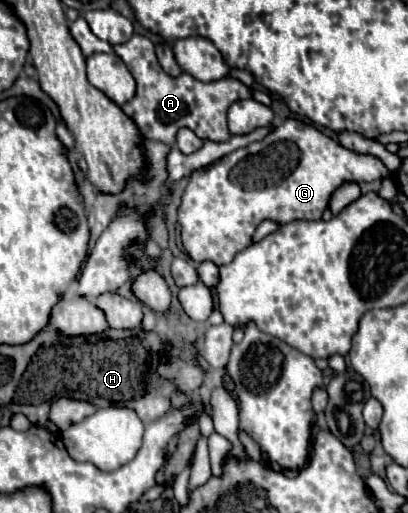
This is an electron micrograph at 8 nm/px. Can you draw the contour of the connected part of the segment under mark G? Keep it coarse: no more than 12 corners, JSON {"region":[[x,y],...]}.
{"region":[[287,118],[191,174],[183,248],[229,264],[389,170]]}

